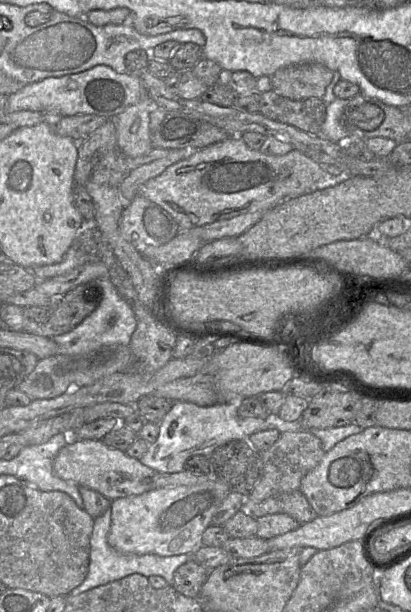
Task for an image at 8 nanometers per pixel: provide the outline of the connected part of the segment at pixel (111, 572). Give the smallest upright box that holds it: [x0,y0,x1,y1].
[71,510,191,595]

